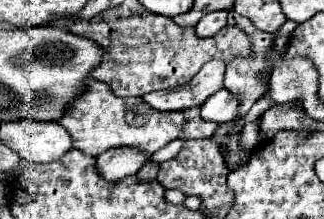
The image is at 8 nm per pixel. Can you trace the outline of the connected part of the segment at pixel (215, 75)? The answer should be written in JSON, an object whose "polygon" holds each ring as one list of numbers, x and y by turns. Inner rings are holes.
{"polygon":[[209,61,185,87,179,87,177,91,153,91,143,95,143,99,157,111,185,111,189,107,203,105,215,91,223,89,223,73,223,61]]}

